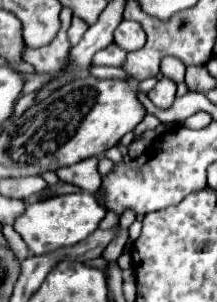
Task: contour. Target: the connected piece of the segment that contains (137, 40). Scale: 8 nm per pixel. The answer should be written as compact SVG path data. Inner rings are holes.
M123 20L123 22L117 26L117 32L115 32L115 44L117 44L119 48L127 50L127 52L139 50L141 46L145 46L145 32L143 32L141 24Z

